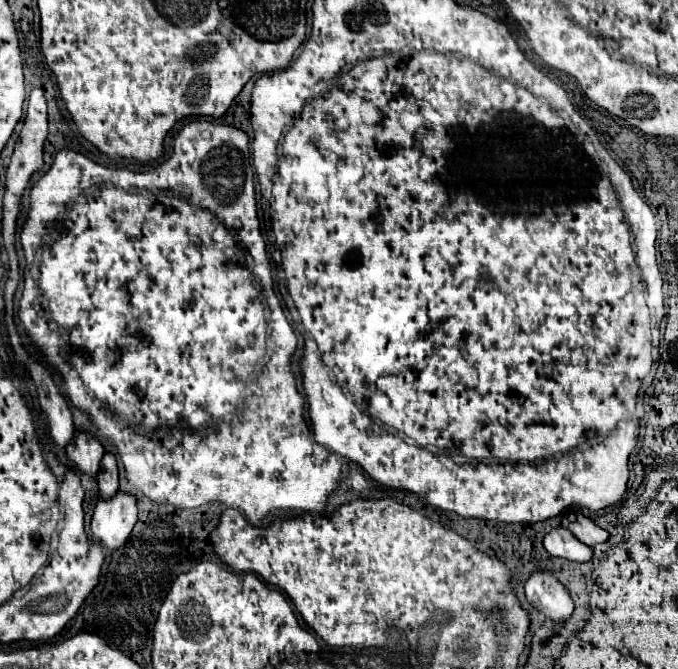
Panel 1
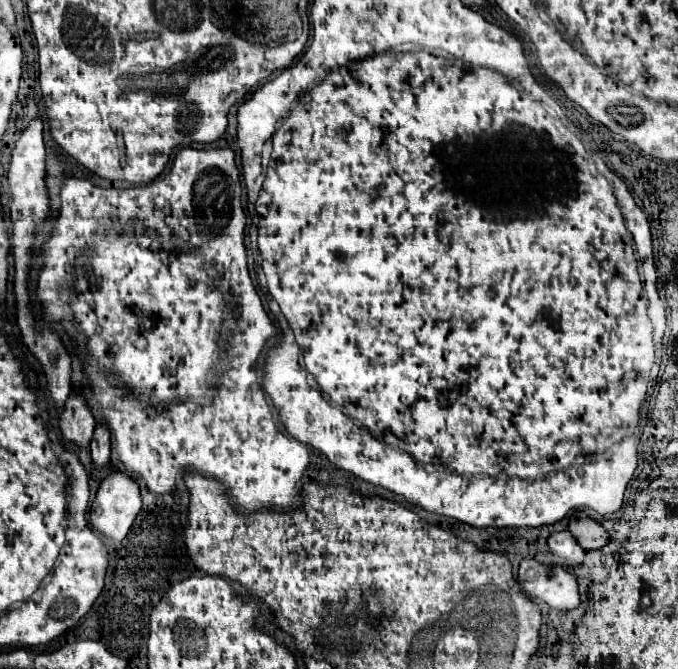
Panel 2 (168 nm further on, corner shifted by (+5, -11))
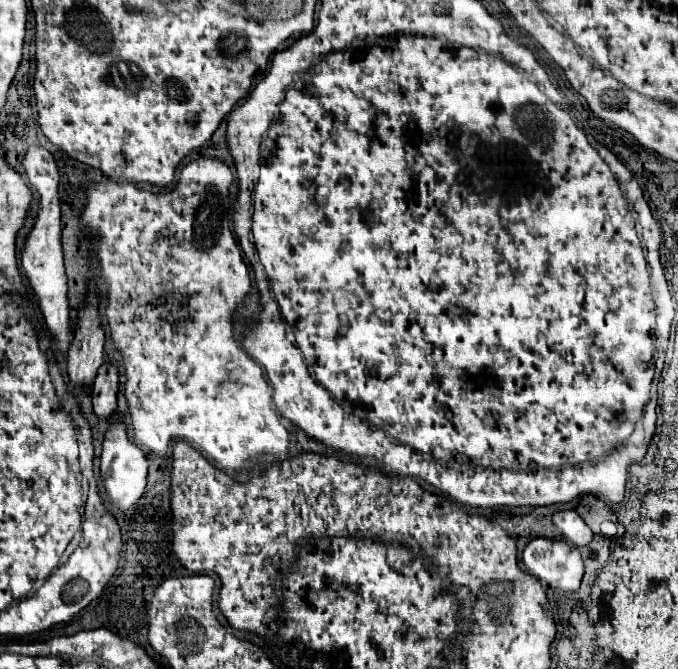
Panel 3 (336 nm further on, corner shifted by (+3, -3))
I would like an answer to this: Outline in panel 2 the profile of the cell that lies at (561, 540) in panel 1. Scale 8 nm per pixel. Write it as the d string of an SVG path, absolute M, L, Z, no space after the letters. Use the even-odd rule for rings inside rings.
M568 531L552 533L548 537L548 551L566 565L580 565L584 561L584 549L578 547Z

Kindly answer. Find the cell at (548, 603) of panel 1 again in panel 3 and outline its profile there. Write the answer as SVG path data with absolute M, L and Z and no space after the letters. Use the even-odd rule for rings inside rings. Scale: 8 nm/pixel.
M536 537L522 555L526 569L552 589L576 591L584 575L584 561L578 547L566 541Z

